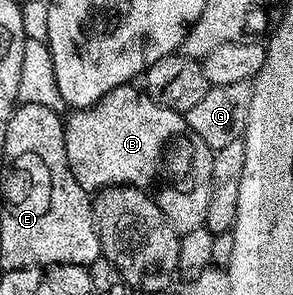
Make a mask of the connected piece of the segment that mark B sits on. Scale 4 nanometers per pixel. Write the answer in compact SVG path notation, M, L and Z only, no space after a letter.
M134 83L117 86L93 106L72 111L71 117L66 117L63 133L69 170L73 170L73 178L77 178L79 185L89 194L97 193L102 188L111 188L115 184L129 184L146 189L147 184L153 183L159 172L159 159L162 158L167 143L174 136L187 132L184 113L169 110L169 106L161 106L161 102L153 102L146 90L139 89L138 92L135 87Z

